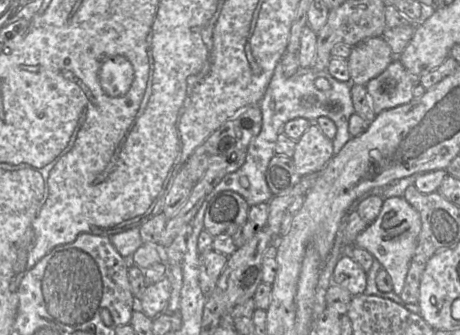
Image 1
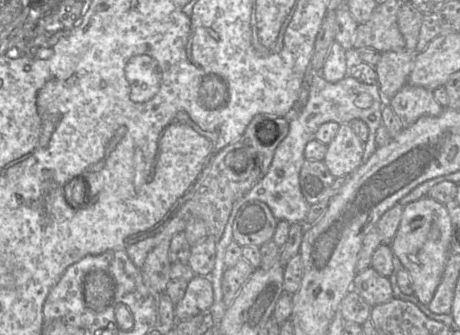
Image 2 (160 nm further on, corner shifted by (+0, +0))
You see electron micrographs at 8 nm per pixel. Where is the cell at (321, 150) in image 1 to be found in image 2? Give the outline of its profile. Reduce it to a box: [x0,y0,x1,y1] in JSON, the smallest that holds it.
[323,124,366,178]

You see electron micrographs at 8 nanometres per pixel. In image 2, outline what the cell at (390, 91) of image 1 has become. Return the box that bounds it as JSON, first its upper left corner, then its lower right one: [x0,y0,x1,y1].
[387,83,444,126]

